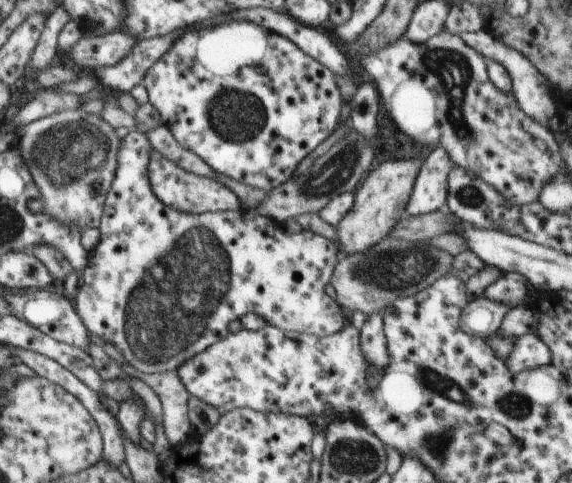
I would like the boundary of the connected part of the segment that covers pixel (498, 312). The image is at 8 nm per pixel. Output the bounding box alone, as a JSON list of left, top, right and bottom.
[459,296,510,340]

